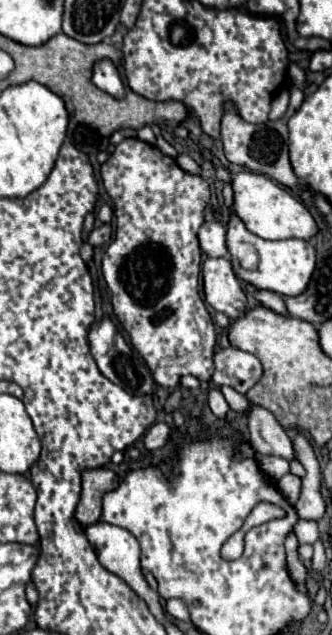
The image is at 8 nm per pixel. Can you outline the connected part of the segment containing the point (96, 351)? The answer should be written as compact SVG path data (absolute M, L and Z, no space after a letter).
M103 318L101 322L95 322L89 330L89 344L91 344L91 354L99 366L99 370L117 386L121 386L125 392L133 396L149 396L153 392L153 378L143 364L143 360L137 356L135 350L125 342L125 338L117 332L115 324L109 318Z

